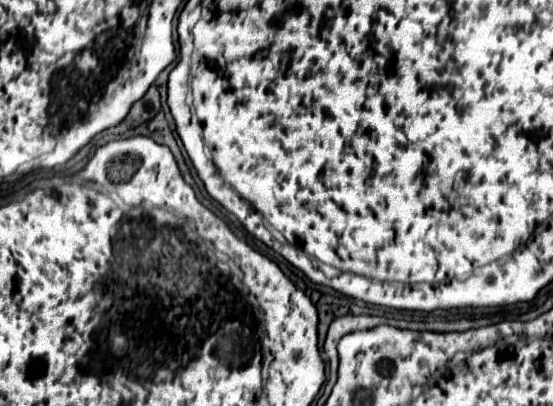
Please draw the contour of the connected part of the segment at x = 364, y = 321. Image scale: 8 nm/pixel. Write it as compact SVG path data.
M345 315L345 317L337 317L327 333L325 339L325 353L331 355L331 369L337 369L337 343L345 333L353 333L353 331L367 331L373 329L377 325L381 325L385 319L383 317L369 317L369 315Z

